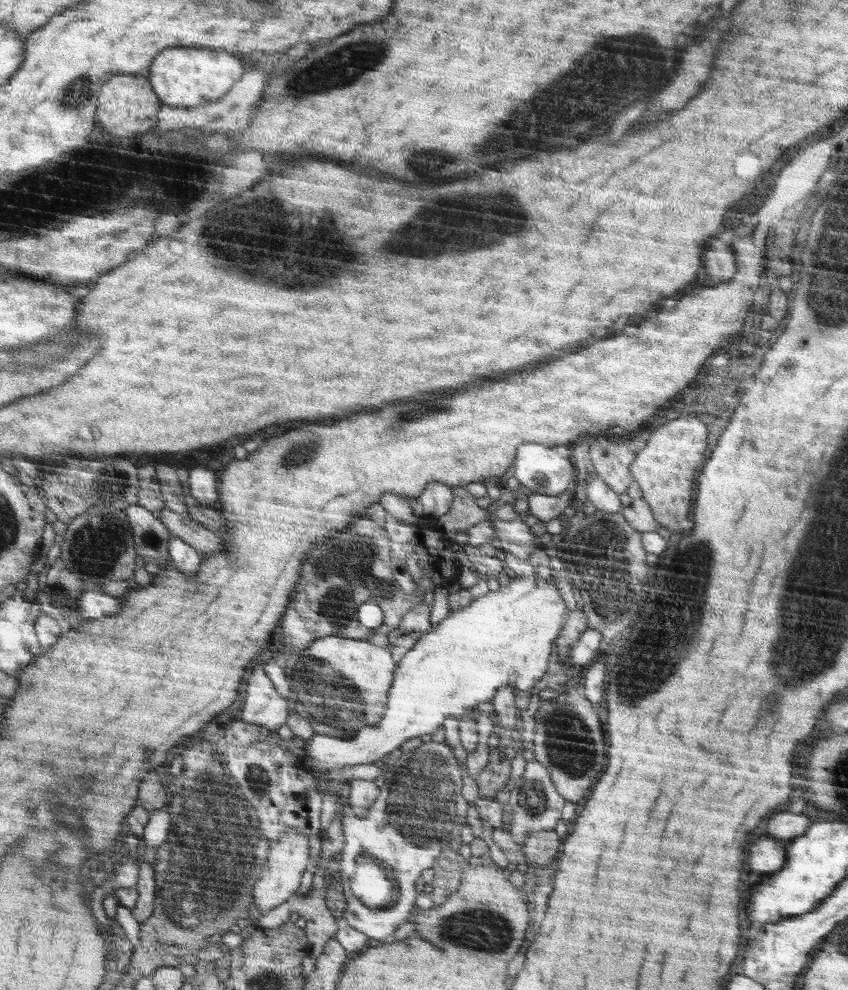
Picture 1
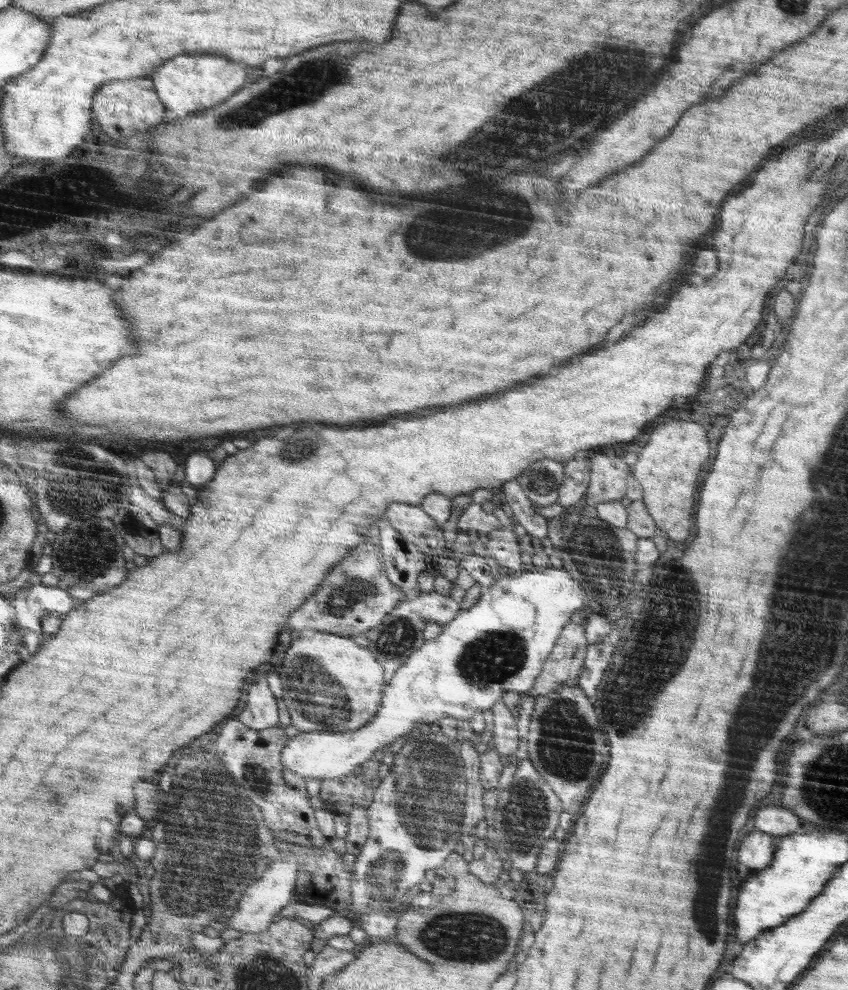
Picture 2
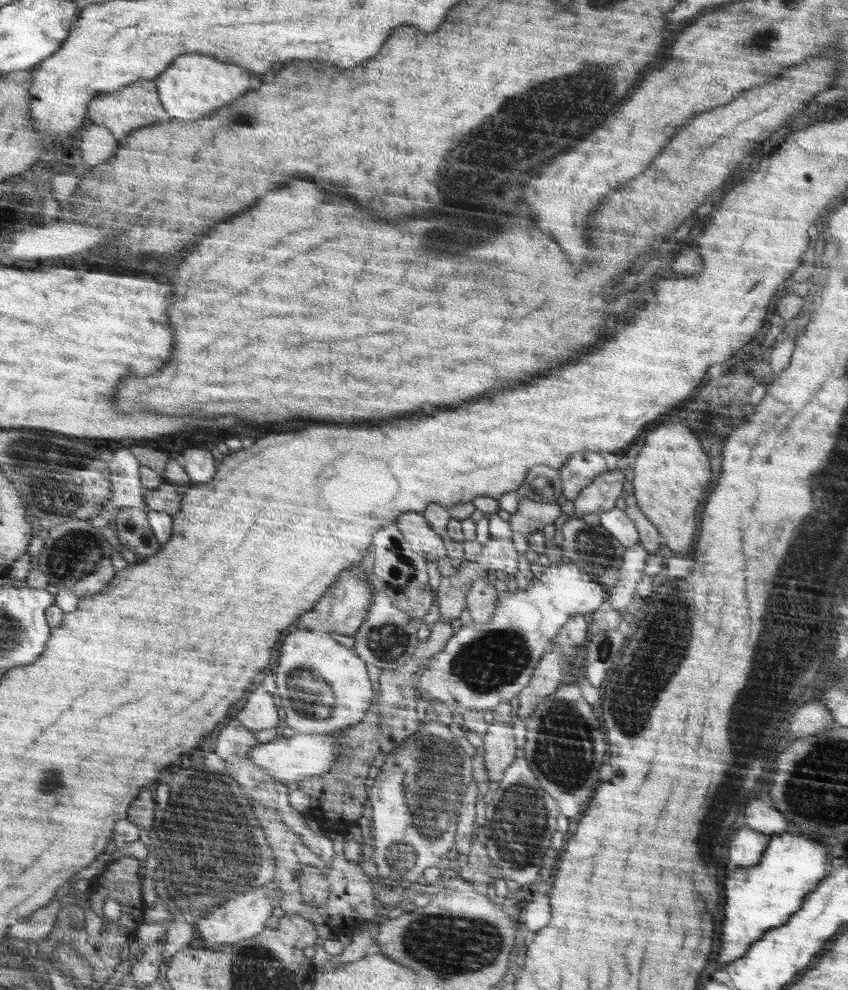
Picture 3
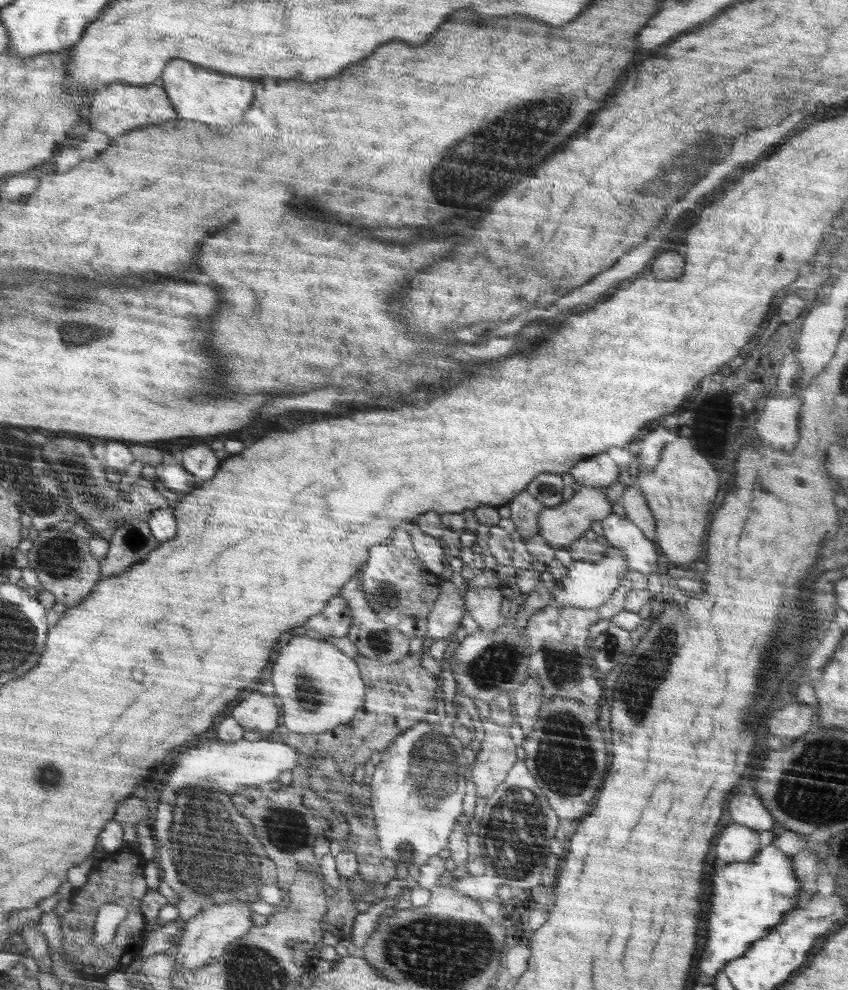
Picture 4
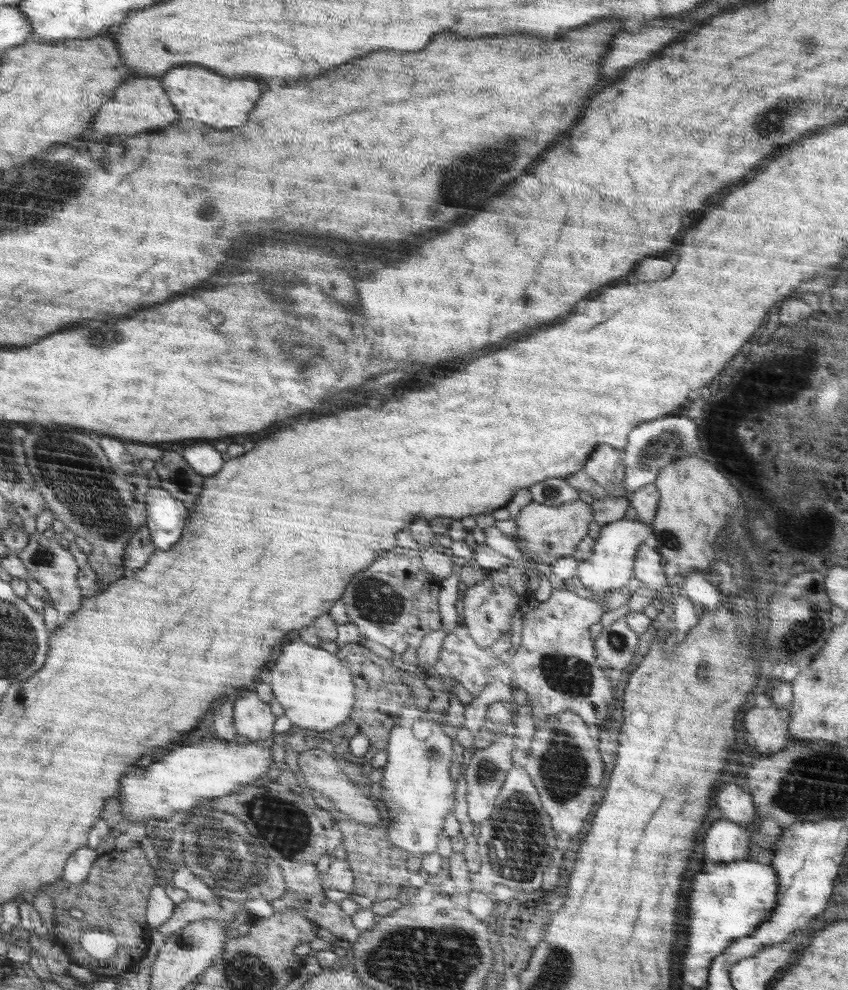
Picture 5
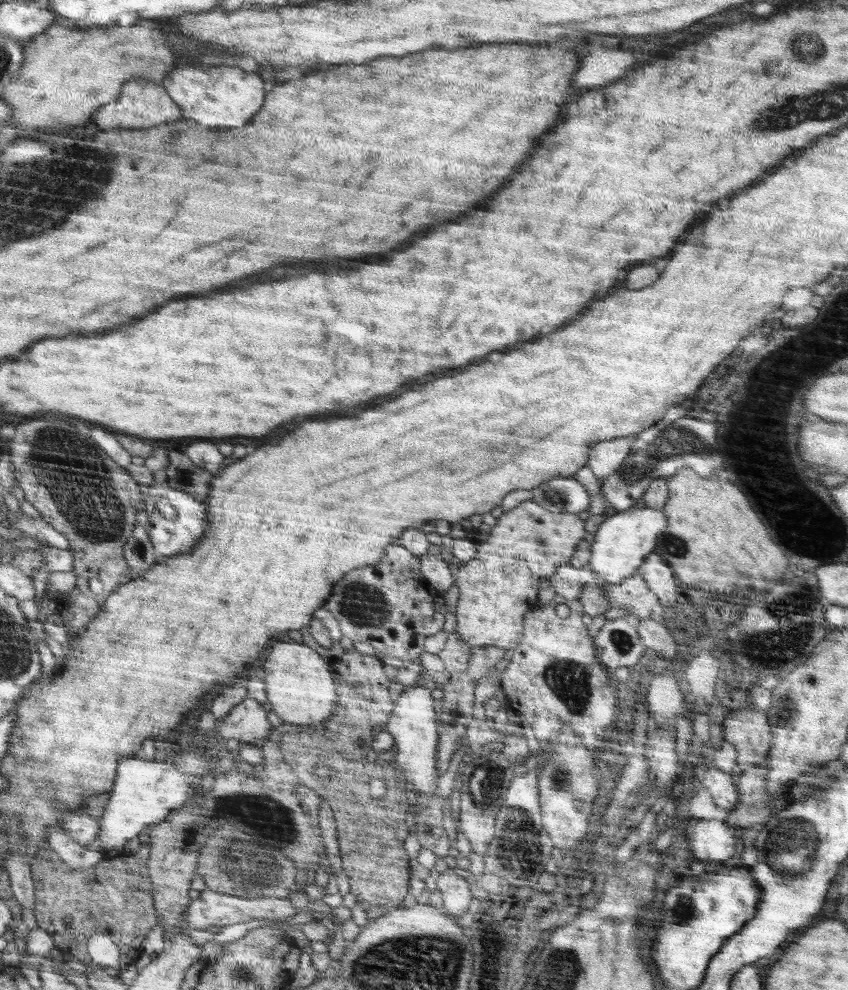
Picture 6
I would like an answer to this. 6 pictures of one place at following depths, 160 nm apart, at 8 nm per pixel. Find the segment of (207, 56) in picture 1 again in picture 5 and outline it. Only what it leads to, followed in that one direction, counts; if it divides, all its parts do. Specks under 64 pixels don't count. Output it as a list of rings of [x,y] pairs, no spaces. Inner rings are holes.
[[[180,66],[176,70],[168,70],[164,76],[164,86],[168,86],[168,94],[172,94],[172,102],[176,102],[176,110],[180,110],[182,116],[198,118],[200,122],[208,122],[216,128],[242,126],[248,118],[248,112],[260,98],[260,88],[254,80],[222,78],[220,74],[200,66]]]

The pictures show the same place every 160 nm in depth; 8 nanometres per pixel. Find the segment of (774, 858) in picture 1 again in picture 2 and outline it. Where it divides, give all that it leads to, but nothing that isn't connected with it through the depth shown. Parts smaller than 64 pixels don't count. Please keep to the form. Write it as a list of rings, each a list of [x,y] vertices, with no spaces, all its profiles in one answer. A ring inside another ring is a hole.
[[[752,832],[748,834],[740,846],[738,846],[738,874],[740,878],[746,878],[754,870],[766,868],[772,860],[774,850],[774,838],[766,832]]]

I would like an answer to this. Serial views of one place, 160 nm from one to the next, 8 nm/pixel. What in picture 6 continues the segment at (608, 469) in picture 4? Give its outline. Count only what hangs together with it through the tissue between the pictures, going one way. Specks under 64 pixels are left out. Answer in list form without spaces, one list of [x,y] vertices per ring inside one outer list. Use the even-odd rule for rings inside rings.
[[[616,438],[600,442],[590,450],[587,460],[587,467],[602,482],[609,474],[612,474],[624,462],[624,459],[631,453],[630,446],[632,438]]]

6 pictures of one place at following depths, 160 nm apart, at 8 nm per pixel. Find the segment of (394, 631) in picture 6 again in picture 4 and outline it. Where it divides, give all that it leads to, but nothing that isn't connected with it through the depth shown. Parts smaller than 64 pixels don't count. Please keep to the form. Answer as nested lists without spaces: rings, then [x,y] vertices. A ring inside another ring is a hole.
[[[396,528],[388,544],[374,546],[367,562],[362,567],[360,582],[366,602],[370,604],[370,608],[384,624],[387,624],[389,628],[399,630],[405,638],[410,638],[410,640],[426,637],[426,620],[428,620],[428,614],[433,612],[435,601],[439,598],[440,582],[419,557],[414,547],[412,534]]]

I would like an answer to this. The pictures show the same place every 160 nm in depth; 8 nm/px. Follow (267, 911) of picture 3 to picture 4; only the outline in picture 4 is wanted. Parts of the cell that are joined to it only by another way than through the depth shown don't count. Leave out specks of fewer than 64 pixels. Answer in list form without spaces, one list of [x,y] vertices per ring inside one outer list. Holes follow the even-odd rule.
[[[243,899],[236,900],[234,903],[212,905],[203,909],[200,914],[186,922],[184,933],[178,938],[176,954],[173,956],[174,967],[179,965],[181,970],[194,970],[211,962],[216,957],[222,956],[228,945],[233,944],[234,941],[254,928],[252,914],[254,913],[252,913],[249,900]]]

